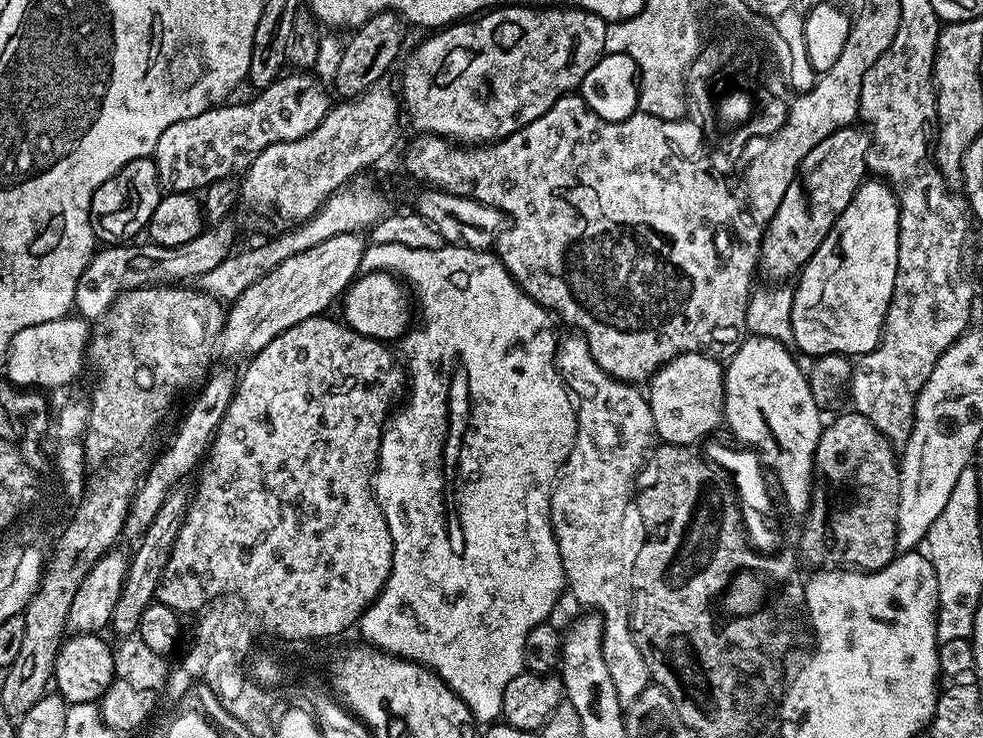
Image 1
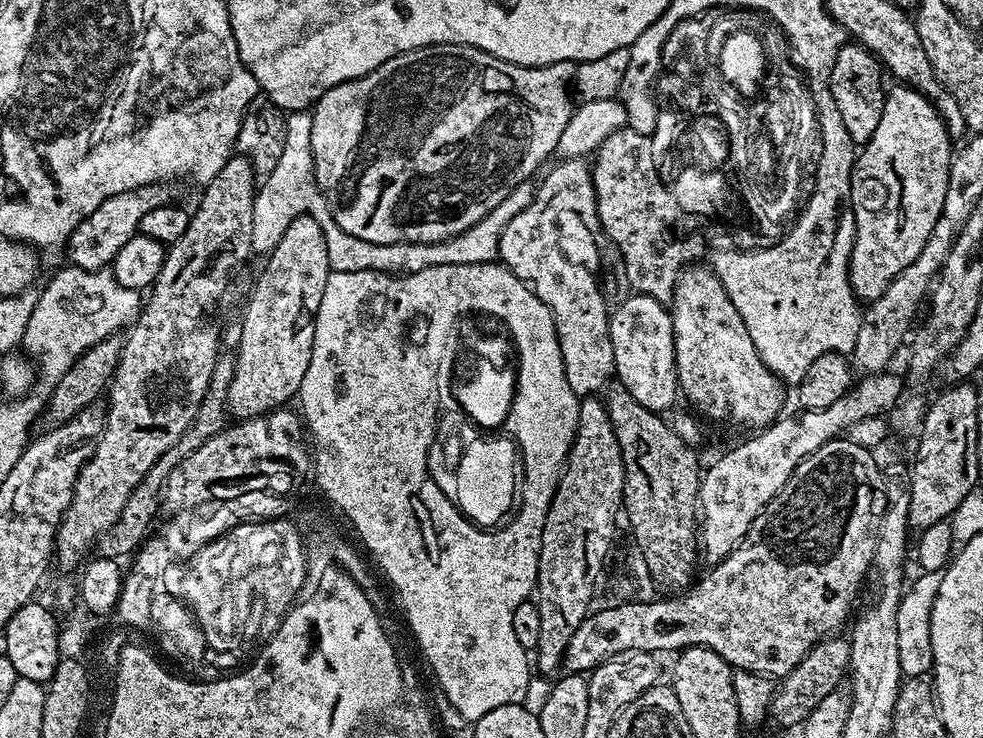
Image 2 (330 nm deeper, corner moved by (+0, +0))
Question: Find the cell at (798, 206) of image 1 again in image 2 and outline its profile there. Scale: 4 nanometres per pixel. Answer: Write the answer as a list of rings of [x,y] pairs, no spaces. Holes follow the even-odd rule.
[[[846,42],[838,52],[834,62],[834,70],[830,74],[830,94],[834,94],[834,102],[838,106],[838,114],[842,114],[842,122],[846,126],[846,134],[850,134],[852,143],[863,146],[878,130],[878,121],[882,118],[882,110],[886,99],[886,87],[880,77],[882,64],[869,49],[859,42]]]

